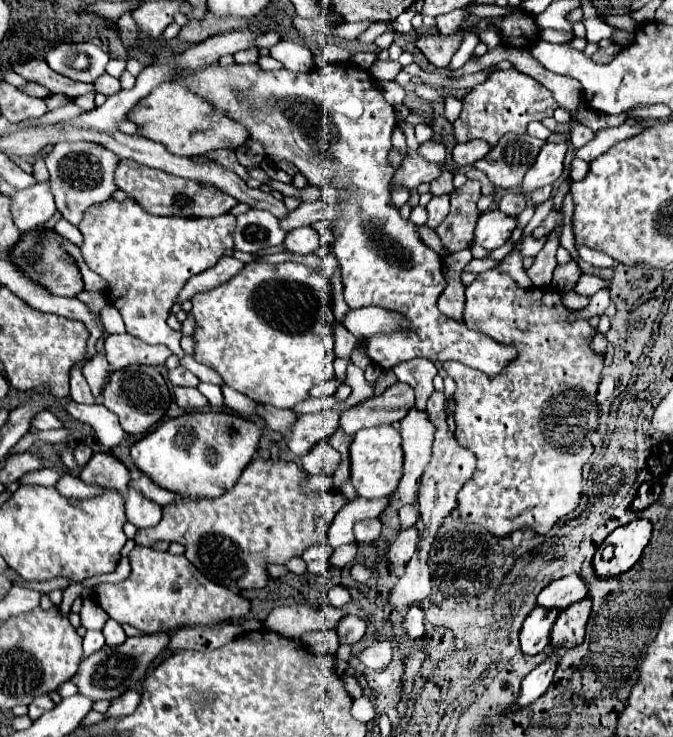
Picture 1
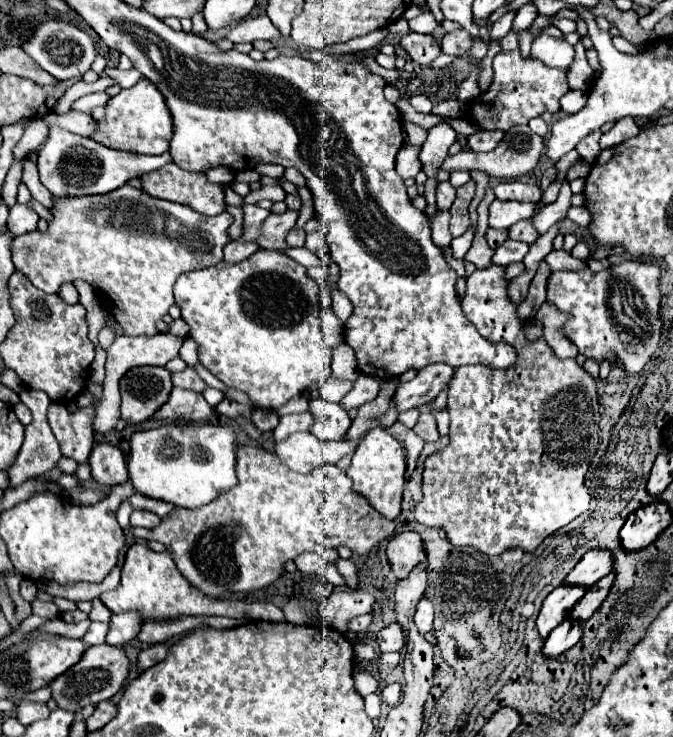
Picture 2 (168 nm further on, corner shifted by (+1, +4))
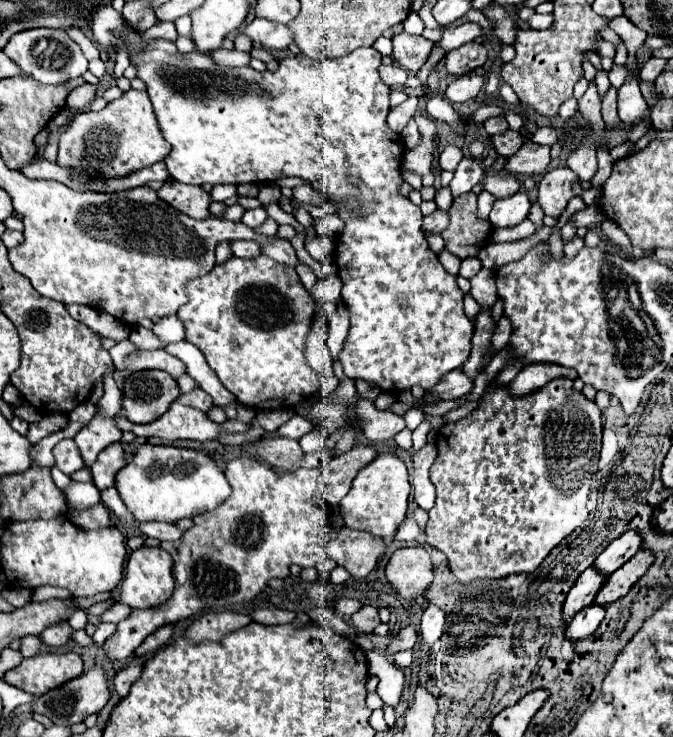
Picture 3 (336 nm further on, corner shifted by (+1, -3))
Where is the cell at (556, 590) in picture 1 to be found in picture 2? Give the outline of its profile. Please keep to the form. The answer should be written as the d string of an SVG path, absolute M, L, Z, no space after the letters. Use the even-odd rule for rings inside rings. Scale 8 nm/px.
M588 551L580 563L566 575L564 585L592 587L604 575L612 571L612 555L608 551Z

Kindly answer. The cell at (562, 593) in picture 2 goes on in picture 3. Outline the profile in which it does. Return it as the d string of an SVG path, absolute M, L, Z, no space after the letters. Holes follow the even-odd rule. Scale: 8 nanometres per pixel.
M594 566L586 568L582 572L582 576L574 582L572 590L568 592L568 598L564 602L564 612L562 612L564 618L570 620L572 616L576 616L576 612L580 612L580 608L592 604L598 590L604 586L606 578L608 576L604 572L600 572L598 568L594 568Z

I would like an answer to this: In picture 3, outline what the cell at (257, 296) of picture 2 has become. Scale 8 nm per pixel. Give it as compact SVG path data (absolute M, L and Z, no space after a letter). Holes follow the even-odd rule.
M264 254L252 260L232 256L222 266L214 266L206 276L188 282L188 296L188 304L178 310L186 328L186 340L200 348L208 366L240 404L264 410L264 406L280 402L282 408L292 408L320 390L318 376L308 368L304 358L304 340L308 336L308 324L312 324L316 302L302 286L294 268L276 264Z

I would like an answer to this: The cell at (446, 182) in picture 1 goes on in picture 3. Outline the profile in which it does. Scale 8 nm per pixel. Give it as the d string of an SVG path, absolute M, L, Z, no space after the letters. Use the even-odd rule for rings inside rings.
M434 212L430 216L424 216L424 228L422 232L428 234L440 234L448 226L448 212Z

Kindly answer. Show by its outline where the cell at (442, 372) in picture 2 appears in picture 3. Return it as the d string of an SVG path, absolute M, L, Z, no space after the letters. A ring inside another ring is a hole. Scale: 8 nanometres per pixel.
M456 368L456 372L448 372L432 392L436 392L442 400L456 400L470 394L472 386L474 382L462 372L462 368Z

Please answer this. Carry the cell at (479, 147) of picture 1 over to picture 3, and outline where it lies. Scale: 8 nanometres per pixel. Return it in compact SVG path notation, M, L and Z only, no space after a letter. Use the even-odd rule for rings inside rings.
M506 130L504 134L496 134L490 138L492 138L496 152L504 158L510 158L512 154L516 154L520 150L520 146L524 144L524 136L520 132L514 132L514 130Z

